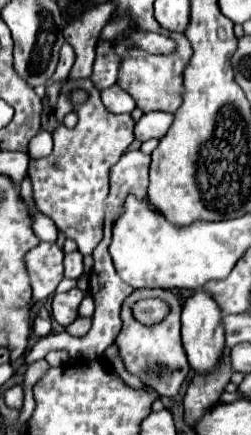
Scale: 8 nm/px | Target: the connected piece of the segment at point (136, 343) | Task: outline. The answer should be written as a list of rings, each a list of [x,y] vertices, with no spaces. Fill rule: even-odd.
[[[135,289],[125,299],[125,303],[121,307],[123,329],[121,329],[121,333],[117,335],[117,341],[115,341],[119,357],[121,357],[123,365],[125,365],[125,369],[131,375],[139,377],[147,387],[155,389],[159,393],[159,397],[173,397],[173,395],[177,395],[183,379],[189,373],[187,355],[183,351],[183,345],[181,345],[181,321],[179,321],[179,317],[181,317],[181,301],[179,301],[179,297],[173,291],[167,291],[167,289]],[[157,297],[171,305],[169,315],[161,323],[151,325],[151,327],[145,327],[139,321],[135,321],[133,315],[131,315],[131,305],[135,301],[139,301],[139,299]]]

